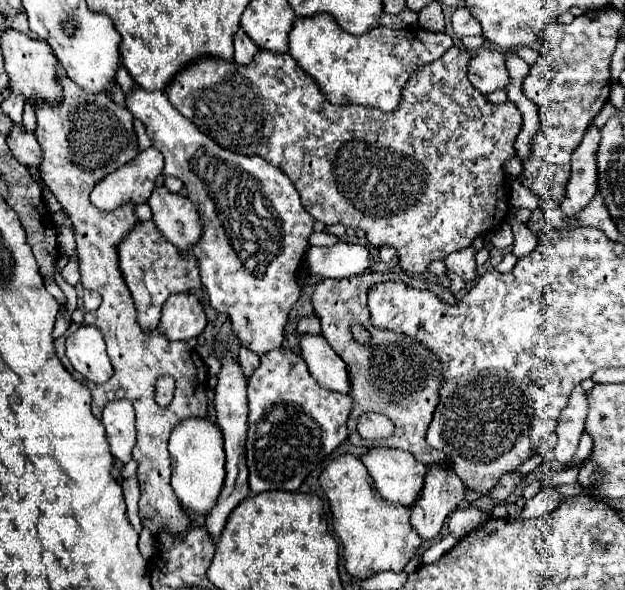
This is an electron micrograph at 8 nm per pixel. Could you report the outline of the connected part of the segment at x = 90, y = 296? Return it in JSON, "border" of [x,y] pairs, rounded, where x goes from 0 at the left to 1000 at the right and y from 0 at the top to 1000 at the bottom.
{"border":[[[144,490],[134,493],[134,520],[138,520],[138,527],[150,527],[150,524],[157,524],[160,514],[163,514],[163,507],[160,507],[157,493],[144,493]]]}

